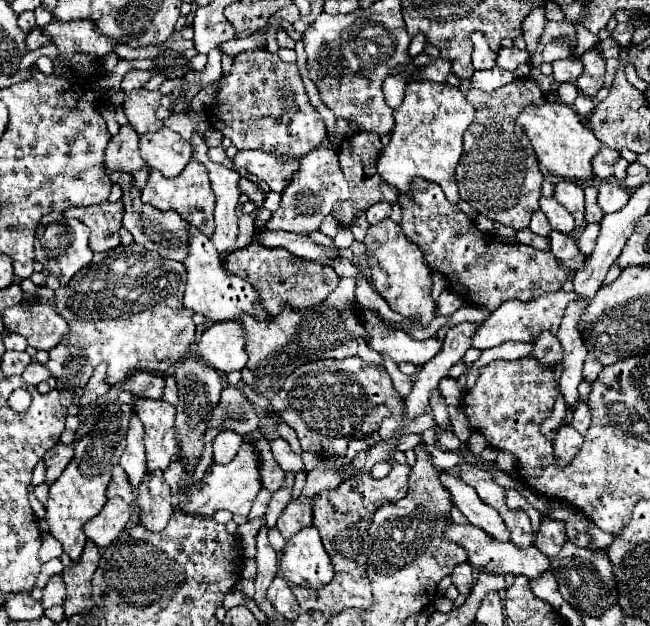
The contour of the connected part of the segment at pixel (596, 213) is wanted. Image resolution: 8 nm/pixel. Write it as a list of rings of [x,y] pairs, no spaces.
[[[589,185],[585,187],[585,221],[587,223],[599,223],[603,219],[603,213],[597,205],[597,187],[595,185]]]

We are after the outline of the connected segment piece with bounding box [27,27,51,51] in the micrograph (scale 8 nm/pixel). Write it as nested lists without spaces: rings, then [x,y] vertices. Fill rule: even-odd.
[[[35,27],[35,29],[29,33],[29,37],[27,37],[27,45],[29,45],[31,51],[47,45],[49,41],[51,41],[51,39],[47,39],[47,35],[43,35],[43,31],[39,31],[37,27]]]

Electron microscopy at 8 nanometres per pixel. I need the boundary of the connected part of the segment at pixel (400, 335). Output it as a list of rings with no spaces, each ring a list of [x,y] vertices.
[[[365,309],[361,315],[361,323],[367,327],[367,331],[371,333],[371,341],[369,347],[375,349],[377,353],[387,353],[389,357],[393,357],[395,363],[403,363],[409,361],[413,365],[425,365],[427,361],[431,361],[439,349],[443,347],[441,339],[435,341],[415,341],[411,339],[405,331],[397,329],[391,331],[383,321],[379,321],[379,317]]]

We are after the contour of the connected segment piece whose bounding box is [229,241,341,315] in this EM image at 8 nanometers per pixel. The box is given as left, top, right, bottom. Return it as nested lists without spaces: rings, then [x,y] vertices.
[[[251,241],[247,247],[229,255],[229,269],[233,269],[235,275],[241,273],[241,277],[249,281],[255,287],[255,291],[259,291],[259,301],[263,301],[263,307],[271,315],[277,315],[285,303],[301,309],[321,303],[341,279],[329,265],[319,265],[315,261],[291,257],[287,249],[267,249],[257,241]]]

